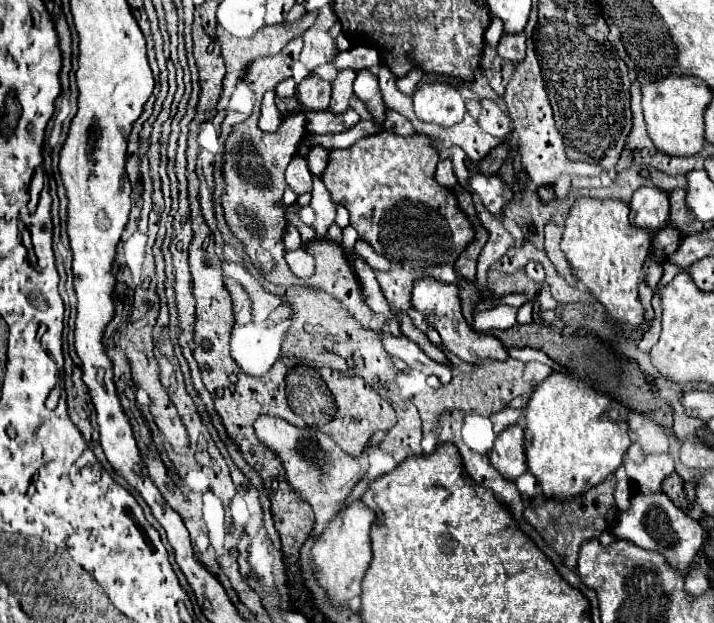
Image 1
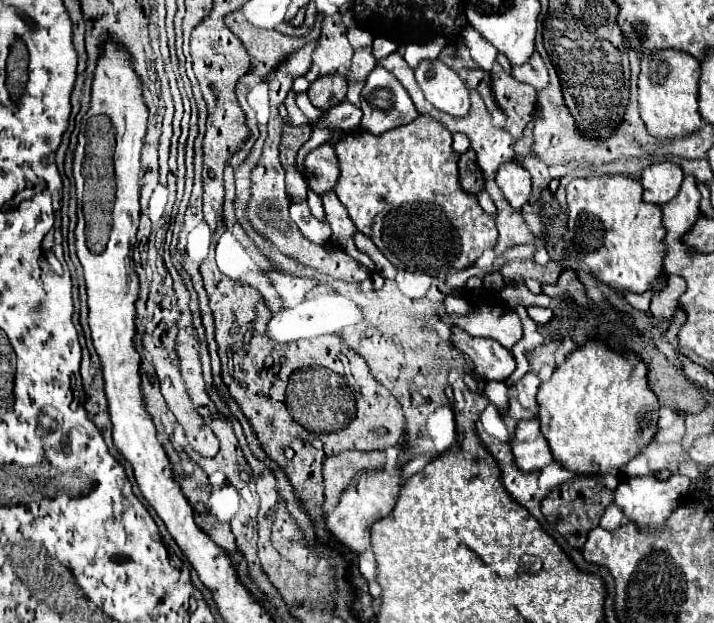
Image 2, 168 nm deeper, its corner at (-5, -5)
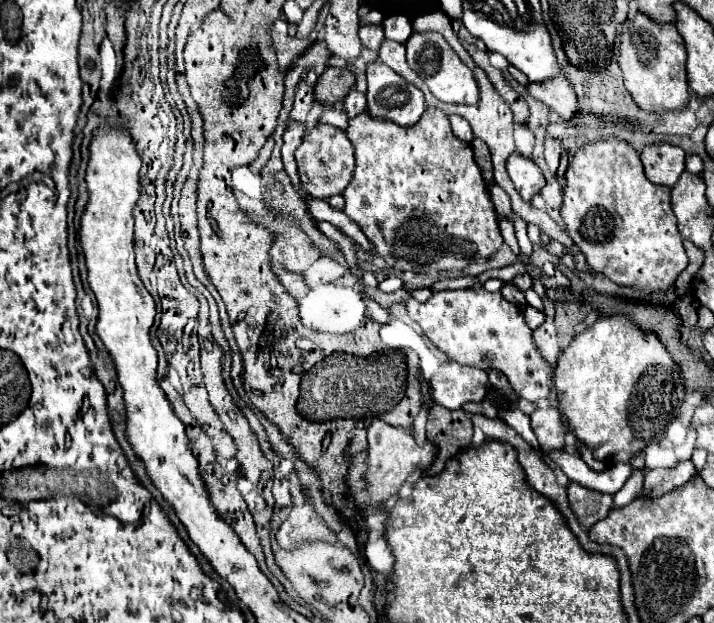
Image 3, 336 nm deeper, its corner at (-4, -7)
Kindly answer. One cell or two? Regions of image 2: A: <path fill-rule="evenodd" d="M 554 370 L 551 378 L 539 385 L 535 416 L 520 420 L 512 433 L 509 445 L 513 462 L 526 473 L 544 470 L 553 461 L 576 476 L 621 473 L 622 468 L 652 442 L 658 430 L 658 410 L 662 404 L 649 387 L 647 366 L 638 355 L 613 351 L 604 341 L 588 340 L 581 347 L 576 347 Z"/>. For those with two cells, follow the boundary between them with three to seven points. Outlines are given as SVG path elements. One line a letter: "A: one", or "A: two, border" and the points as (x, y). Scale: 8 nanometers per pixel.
A: two, border (535, 415), (539, 423), (540, 433), (548, 445), (554, 460)

